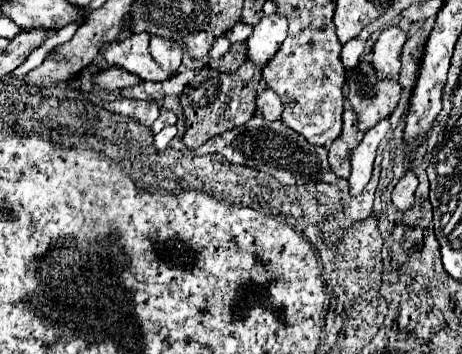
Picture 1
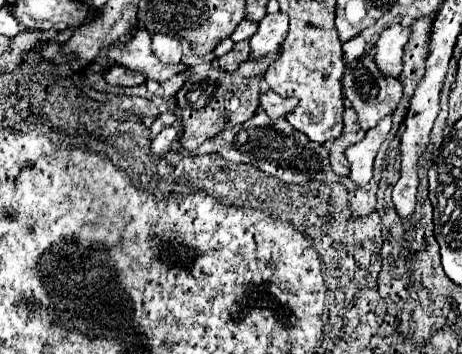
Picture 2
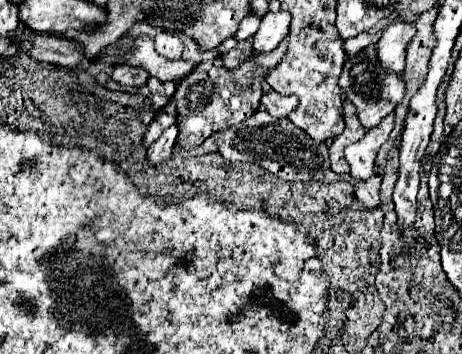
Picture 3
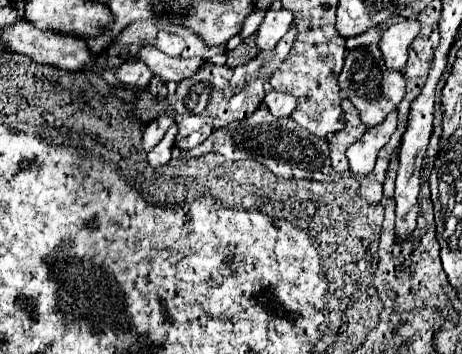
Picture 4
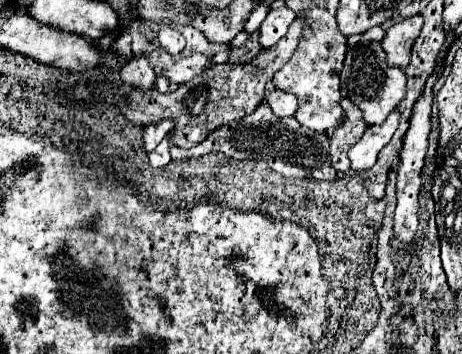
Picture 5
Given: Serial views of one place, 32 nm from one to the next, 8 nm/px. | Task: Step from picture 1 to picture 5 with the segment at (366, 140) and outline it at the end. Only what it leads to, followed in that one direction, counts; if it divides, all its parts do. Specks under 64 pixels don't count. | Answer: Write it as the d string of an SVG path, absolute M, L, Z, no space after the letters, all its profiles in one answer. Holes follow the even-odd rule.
M394 110L380 126L370 126L364 132L364 136L348 152L352 170L364 172L364 170L370 170L374 166L378 152L390 142L392 134L396 132L398 120L400 120L400 112Z

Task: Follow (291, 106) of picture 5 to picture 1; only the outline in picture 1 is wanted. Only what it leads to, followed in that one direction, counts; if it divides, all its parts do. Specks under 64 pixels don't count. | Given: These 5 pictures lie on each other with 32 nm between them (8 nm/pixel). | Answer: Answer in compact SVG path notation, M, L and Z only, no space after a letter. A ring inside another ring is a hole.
M270 88L256 96L256 112L260 112L266 120L278 120L282 106L282 100Z

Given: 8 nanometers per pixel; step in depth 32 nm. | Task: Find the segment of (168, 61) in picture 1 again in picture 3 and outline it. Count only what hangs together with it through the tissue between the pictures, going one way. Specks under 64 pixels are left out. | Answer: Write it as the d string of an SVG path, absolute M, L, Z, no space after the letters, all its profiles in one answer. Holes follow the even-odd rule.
M158 32L154 36L154 48L160 56L164 56L166 60L180 60L182 56L182 40L176 34L168 34L168 32Z

